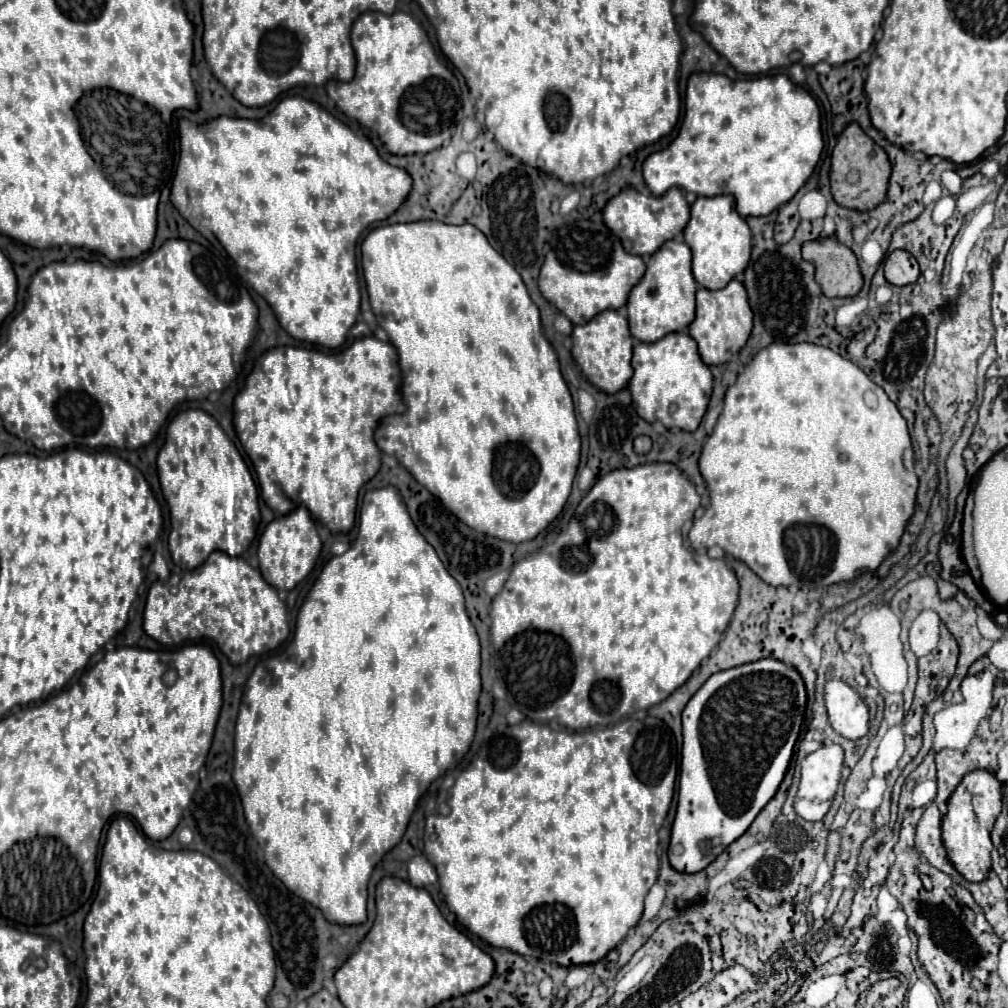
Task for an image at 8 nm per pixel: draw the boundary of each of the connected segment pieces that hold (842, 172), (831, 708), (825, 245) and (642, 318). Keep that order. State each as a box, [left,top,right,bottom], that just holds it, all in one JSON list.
[[831,124,891,212],[825,680,869,740],[803,238,863,298],[627,240,697,342]]

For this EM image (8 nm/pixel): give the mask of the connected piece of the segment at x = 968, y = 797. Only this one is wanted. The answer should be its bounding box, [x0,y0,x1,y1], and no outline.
[941,770,1003,882]

